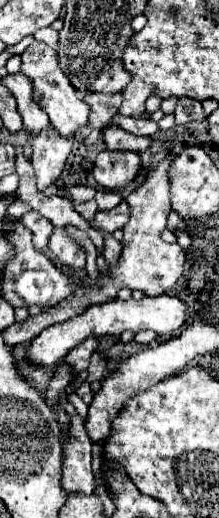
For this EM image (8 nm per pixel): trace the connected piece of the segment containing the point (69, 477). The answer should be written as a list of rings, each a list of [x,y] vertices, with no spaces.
[[[63,399],[61,407],[67,411],[71,423],[67,431],[67,441],[63,443],[63,489],[67,495],[95,493],[95,477],[91,471],[91,439],[83,427],[83,419],[77,415],[75,407]]]

